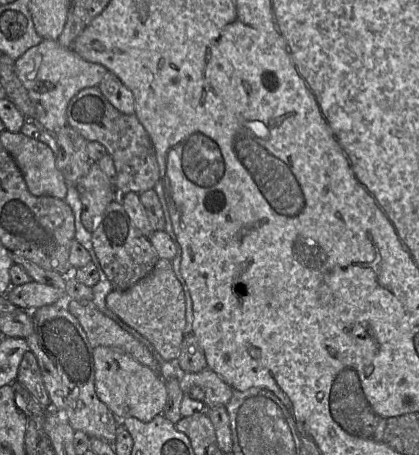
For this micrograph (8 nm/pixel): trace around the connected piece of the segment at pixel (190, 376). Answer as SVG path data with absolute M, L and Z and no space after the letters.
M209 368L197 373L180 372L179 386L184 394L203 401L207 409L225 406L232 396L233 390Z

